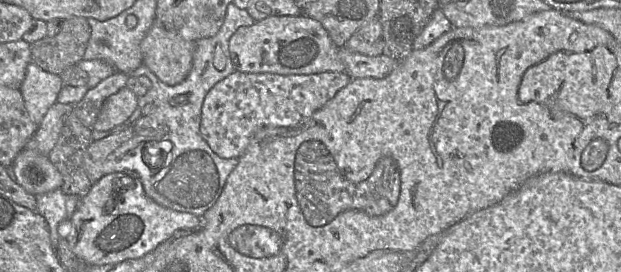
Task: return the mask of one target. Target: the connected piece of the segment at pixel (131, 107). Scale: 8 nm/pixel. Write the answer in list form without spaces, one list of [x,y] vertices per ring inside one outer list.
[[[126,86],[109,96],[102,104],[93,130],[109,131],[125,123],[137,108],[138,97]]]

